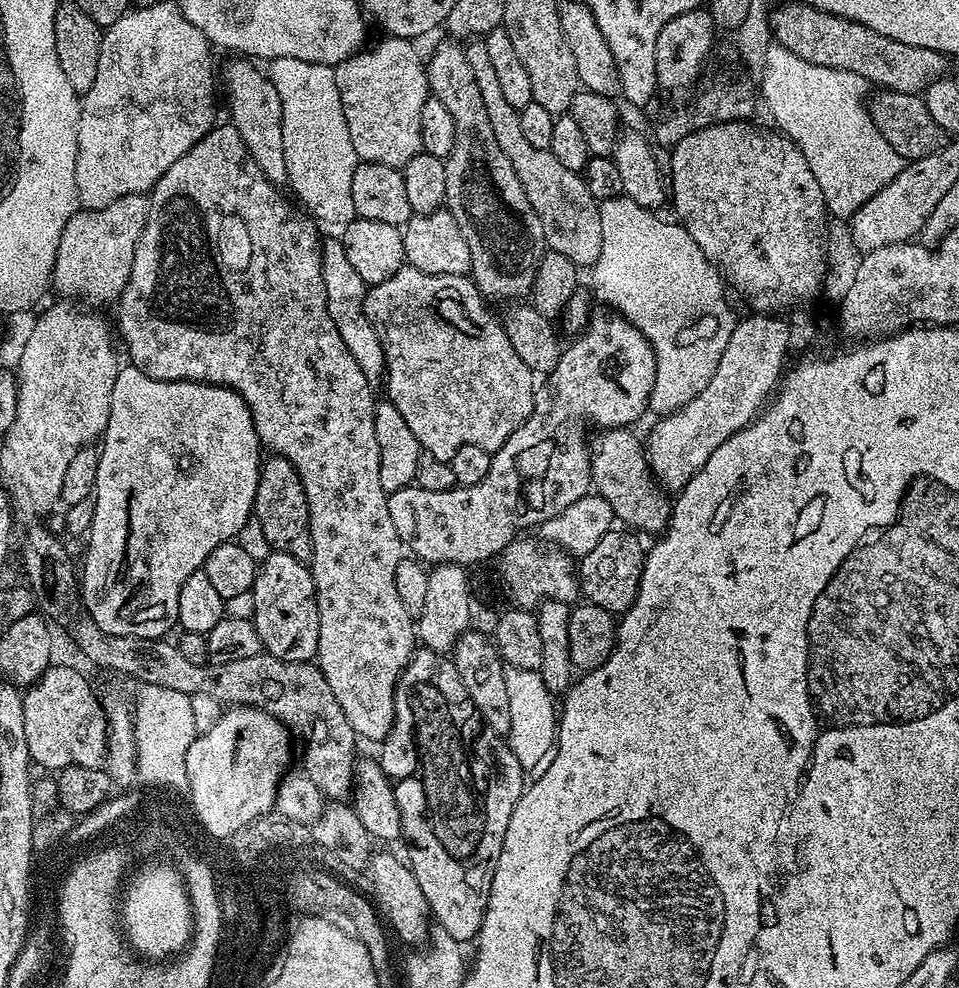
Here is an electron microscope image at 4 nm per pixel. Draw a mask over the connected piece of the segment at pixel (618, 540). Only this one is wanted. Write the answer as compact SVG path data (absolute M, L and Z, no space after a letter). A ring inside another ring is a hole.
M619 530L608 532L599 540L598 546L590 550L590 554L581 556L578 560L579 595L587 603L602 606L602 610L613 614L627 612L634 602L638 594L646 555L645 545L640 545L631 531L620 531L624 532Z

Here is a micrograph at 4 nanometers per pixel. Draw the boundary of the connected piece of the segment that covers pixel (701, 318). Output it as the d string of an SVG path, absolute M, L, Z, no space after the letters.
M623 194L601 200L599 206L602 254L598 254L590 269L592 284L604 303L601 305L611 306L619 315L625 316L652 344L656 355L656 377L648 407L653 413L658 412L656 414L672 413L690 402L710 382L730 339L734 317L724 297L726 285L683 224L671 219L663 220L653 209L638 206L638 202Z

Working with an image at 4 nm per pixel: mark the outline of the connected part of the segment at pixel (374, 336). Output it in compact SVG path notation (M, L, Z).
M325 239L320 246L320 265L322 266L322 286L326 286L326 306L330 310L330 318L346 342L346 350L354 354L354 362L362 374L366 374L366 382L373 386L379 385L385 379L384 345L380 342L380 333L366 318L364 313L364 299L369 285L362 282L362 277L354 271L354 266L346 259L343 239Z

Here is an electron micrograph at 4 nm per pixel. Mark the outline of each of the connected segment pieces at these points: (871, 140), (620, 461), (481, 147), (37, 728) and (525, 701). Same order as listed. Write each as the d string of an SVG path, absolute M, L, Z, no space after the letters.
M773 43L765 54L764 72L758 83L763 107L765 104L769 114L776 119L775 127L792 139L798 150L802 150L831 215L833 212L836 216L852 217L857 208L861 208L871 196L878 194L906 165L906 161L892 149L890 142L882 138L878 126L874 126L869 105L866 103L868 91L870 92L868 81L858 74L850 70L811 64L806 58L786 50L778 43Z
M628 426L605 428L597 431L596 437L591 437L588 457L592 488L595 495L606 498L606 502L610 502L612 515L619 523L620 520L624 523L621 525L637 533L660 534L665 531L668 520L672 517L673 501L653 476L652 468L648 463L648 453L641 437L639 440L632 431L633 429Z
M444 38L433 50L432 57L427 57L426 71L431 95L436 96L442 106L446 106L450 122L454 122L454 150L450 150L448 159L444 161L444 202L448 212L454 214L454 222L458 222L458 230L462 230L466 246L470 246L470 278L480 289L480 295L489 301L523 301L532 291L534 274L538 270L538 262L545 247L542 222L538 222L538 214L534 214L534 206L530 206L530 198L526 198L526 190L522 190L522 182L518 182L518 174L514 174L510 158L506 158L498 141L494 139L494 129L490 126L486 105L482 103L482 93L478 90L478 82L474 82L474 74L466 62L463 47L455 39Z
M57 663L49 666L34 684L27 685L23 693L22 710L26 717L26 742L30 746L33 765L59 770L66 766L90 766L104 768L108 755L108 720L104 716L104 706L100 698L92 693L92 684L76 668L67 668Z
M505 667L506 698L510 714L510 730L506 743L512 749L514 758L525 770L539 769L549 759L556 742L558 727L558 710L553 704L553 693L546 690L546 682L542 682L539 671L531 672L521 668Z

